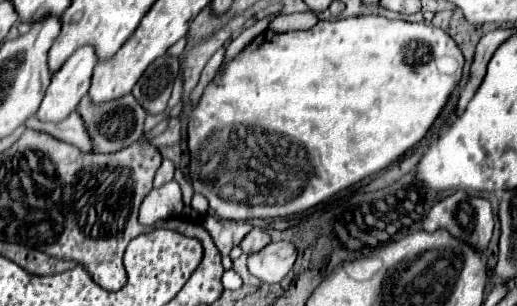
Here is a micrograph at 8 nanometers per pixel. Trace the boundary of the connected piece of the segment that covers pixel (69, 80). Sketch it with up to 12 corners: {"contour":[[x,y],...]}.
{"contour":[[93,46],[73,52],[37,110],[43,122],[69,116],[89,92]]}

